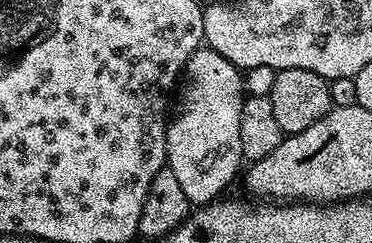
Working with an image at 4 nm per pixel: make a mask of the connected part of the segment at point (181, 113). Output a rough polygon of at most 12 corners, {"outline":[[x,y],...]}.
{"outline":[[200,46],[167,125],[193,206],[244,167],[243,72]]}

